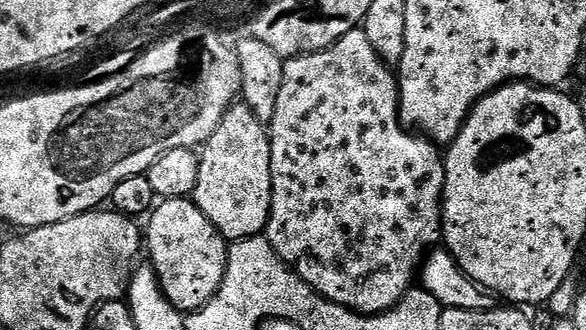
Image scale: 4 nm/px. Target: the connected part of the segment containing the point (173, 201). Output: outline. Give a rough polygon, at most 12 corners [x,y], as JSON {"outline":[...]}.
{"outline":[[191,197],[147,215],[146,254],[173,308],[200,310],[229,243]]}

